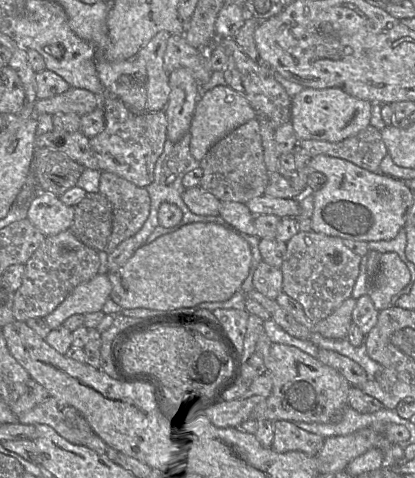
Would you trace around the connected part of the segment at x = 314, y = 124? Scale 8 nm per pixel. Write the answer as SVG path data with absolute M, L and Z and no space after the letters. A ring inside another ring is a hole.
M304 88L291 99L291 123L299 140L339 142L370 124L372 103L357 99L340 88Z

